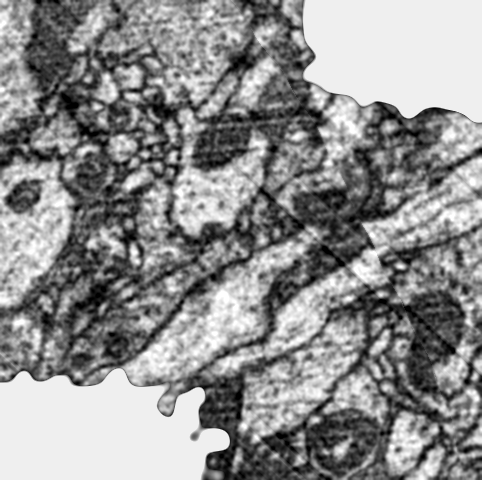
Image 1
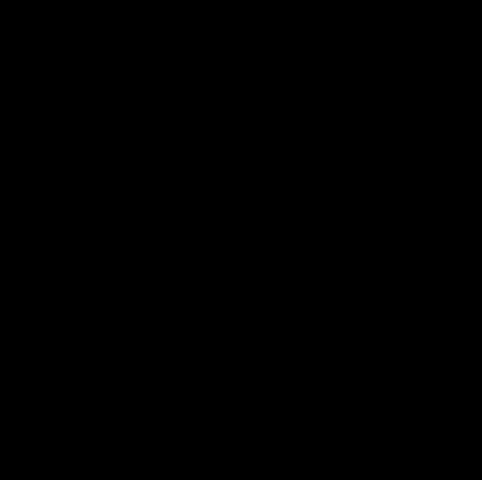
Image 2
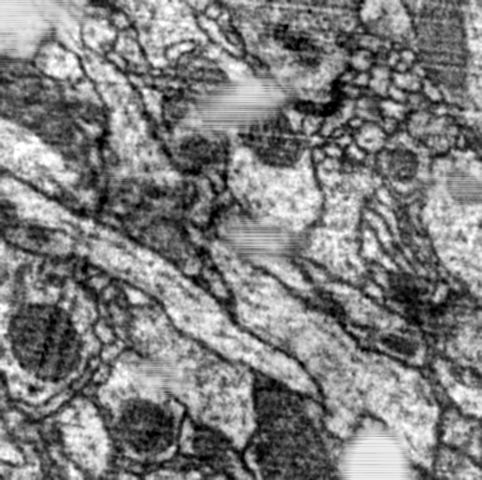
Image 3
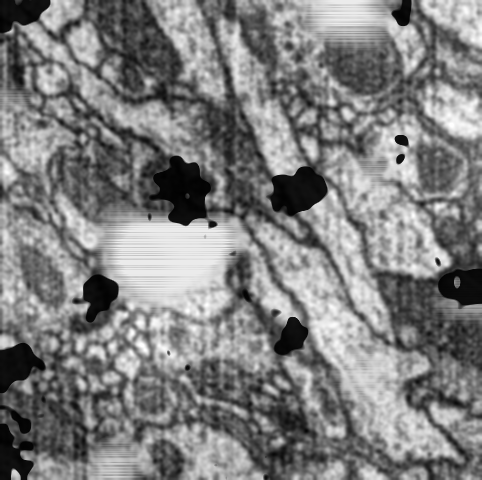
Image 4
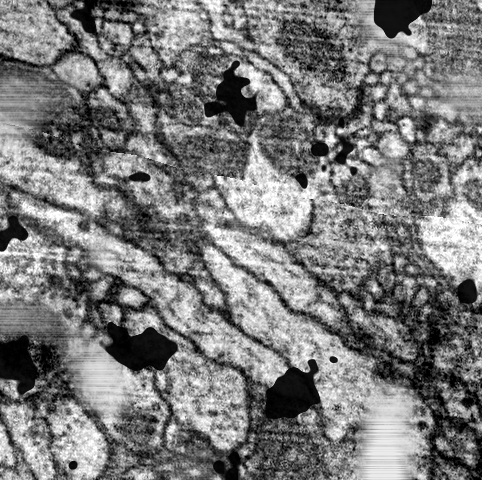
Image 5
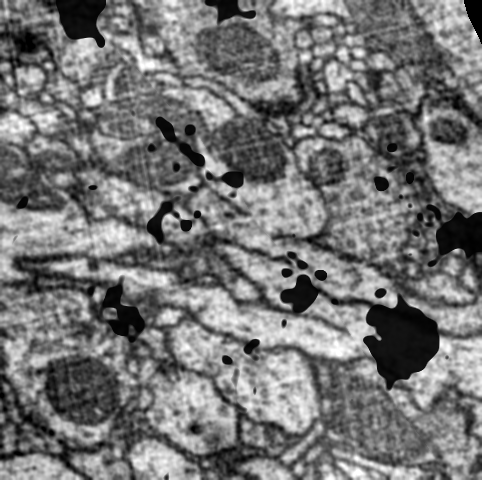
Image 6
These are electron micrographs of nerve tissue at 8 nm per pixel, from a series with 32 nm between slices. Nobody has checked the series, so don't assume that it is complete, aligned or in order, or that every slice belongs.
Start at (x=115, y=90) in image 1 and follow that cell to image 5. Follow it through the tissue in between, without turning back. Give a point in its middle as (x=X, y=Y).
(x=398, y=105)

